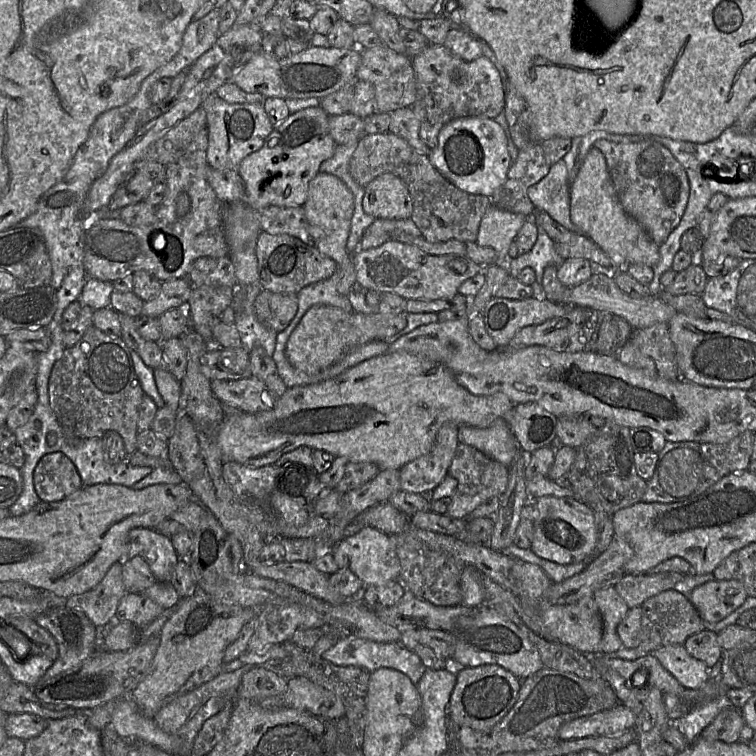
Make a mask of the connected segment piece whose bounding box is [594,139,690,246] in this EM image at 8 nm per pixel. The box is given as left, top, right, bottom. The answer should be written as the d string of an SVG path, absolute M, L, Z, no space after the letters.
M598 139L594 147L605 157L624 211L643 227L654 243L663 244L679 225L689 199L689 180L682 165L665 146L651 139L632 143Z

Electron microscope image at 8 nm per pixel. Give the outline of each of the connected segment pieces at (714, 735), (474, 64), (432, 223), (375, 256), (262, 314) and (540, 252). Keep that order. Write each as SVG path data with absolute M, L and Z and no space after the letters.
M732 707L719 713L700 738L734 744L740 742L740 732L745 725L740 709Z
M430 44L412 57L412 65L416 81L416 100L412 110L419 121L419 136L430 149L436 148L440 130L450 121L463 117L494 119L504 110L504 82L495 65L484 55L472 61L465 61L451 53L444 45Z
M391 133L363 134L349 162L354 181L366 187L384 173L399 177L413 202L411 219L429 242L458 240L476 242L480 222L492 205L491 198L463 191L445 178L430 162L429 156L417 152L406 140Z
M395 239L376 248L358 250L351 255L358 287L378 293L394 293L406 300L451 299L458 294L463 282L483 272L485 268L466 257L431 255Z
M262 289L253 304L258 321L280 333L295 317L298 310L298 297L294 293L281 294Z
M538 226L537 240L531 251L510 259L507 268L512 275L516 275L524 268L532 268L536 274L535 282L532 285L534 295L542 296L542 278L545 268L550 265L559 267L563 260L556 250L556 242L541 226Z

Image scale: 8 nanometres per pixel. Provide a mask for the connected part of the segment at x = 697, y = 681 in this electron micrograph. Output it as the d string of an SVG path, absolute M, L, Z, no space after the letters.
M684 645L664 646L652 654L687 690L701 688L712 677L711 670L702 661L691 656Z

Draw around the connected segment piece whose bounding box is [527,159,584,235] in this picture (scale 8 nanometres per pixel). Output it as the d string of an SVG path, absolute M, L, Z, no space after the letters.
M563 159L550 166L549 173L527 190L535 209L547 212L557 223L572 233L584 235L570 218L570 187Z

